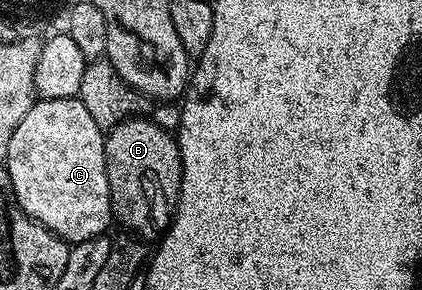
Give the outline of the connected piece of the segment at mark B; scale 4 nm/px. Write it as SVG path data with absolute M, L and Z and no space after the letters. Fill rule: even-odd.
M146 116L129 118L106 134L106 171L110 185L110 212L119 227L141 236L157 239L166 233L178 207L178 193L182 179L182 161L178 151L178 139L171 131L160 128Z

